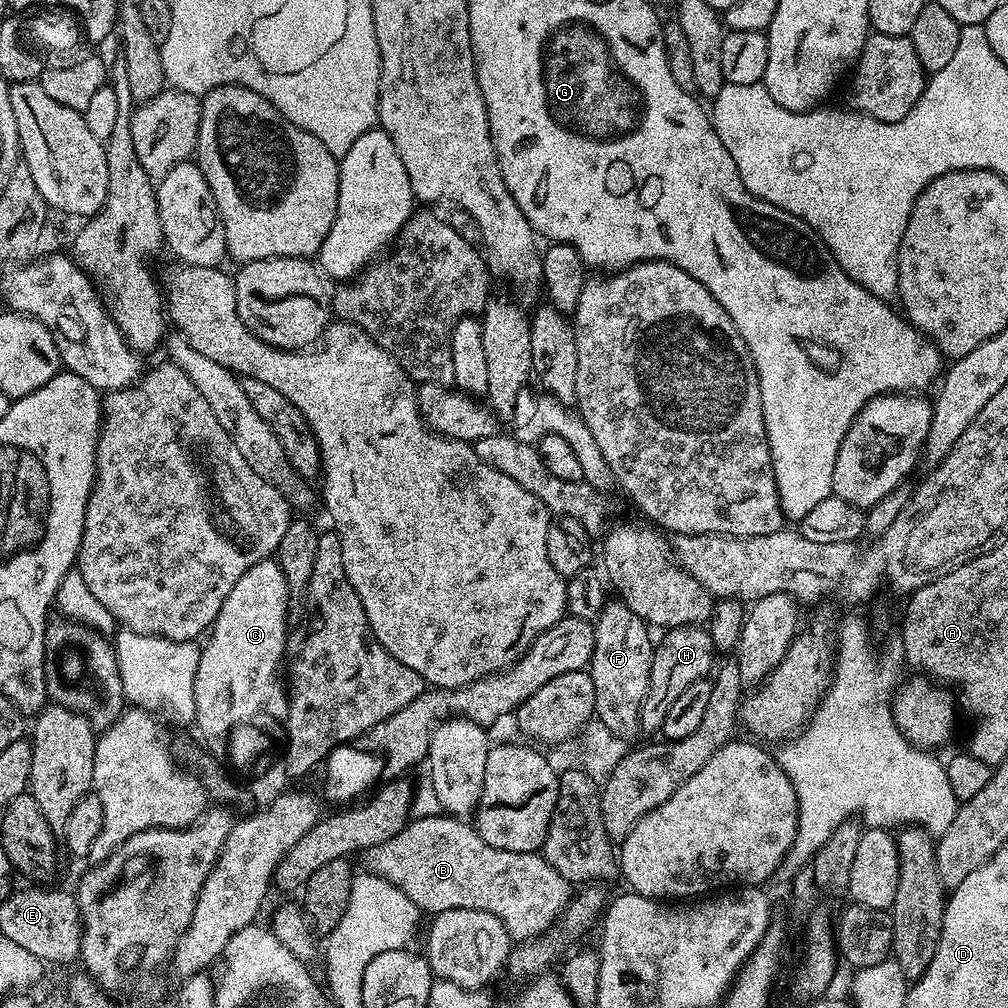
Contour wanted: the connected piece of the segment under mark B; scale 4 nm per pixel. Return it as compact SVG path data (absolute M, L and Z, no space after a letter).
M447 814L438 816L423 816L413 819L405 826L401 832L394 834L394 838L390 838L386 842L382 842L378 846L367 849L363 853L362 859L368 863L367 871L373 876L380 876L383 880L389 880L394 886L398 886L398 890L402 890L402 894L406 894L406 898L410 898L410 902L414 902L414 906L419 908L421 913L435 914L445 912L446 910L486 910L490 914L494 914L506 926L506 930L511 934L513 941L521 942L534 939L536 936L542 935L544 932L551 930L556 924L567 907L569 901L574 896L573 885L566 878L562 878L562 874L558 874L558 870L554 870L554 866L550 866L550 862L546 862L540 852L511 852L510 850L498 850L494 846L490 846L476 833L475 827L471 823L465 822L463 819Z

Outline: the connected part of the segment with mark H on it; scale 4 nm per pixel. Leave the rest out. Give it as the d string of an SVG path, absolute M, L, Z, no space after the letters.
M703 627L669 628L661 636L664 637L658 640L652 650L650 682L646 690L646 698L640 707L640 727L645 733L652 732L655 728L656 731L663 729L666 714L669 713L672 703L682 695L682 690L686 690L690 682L705 679L713 671L712 639Z

